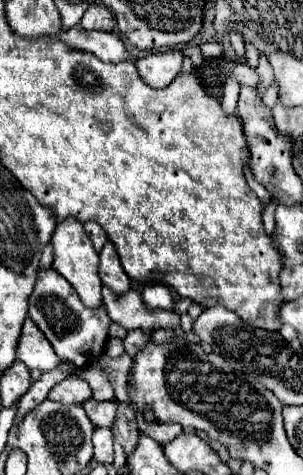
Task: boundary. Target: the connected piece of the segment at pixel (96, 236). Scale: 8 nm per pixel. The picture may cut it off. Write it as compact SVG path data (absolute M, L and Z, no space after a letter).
M85 222L83 228L85 228L85 232L89 234L89 238L91 238L91 242L93 242L93 248L95 248L97 252L101 252L103 244L107 242L105 230L103 230L99 224L95 224L95 222Z

